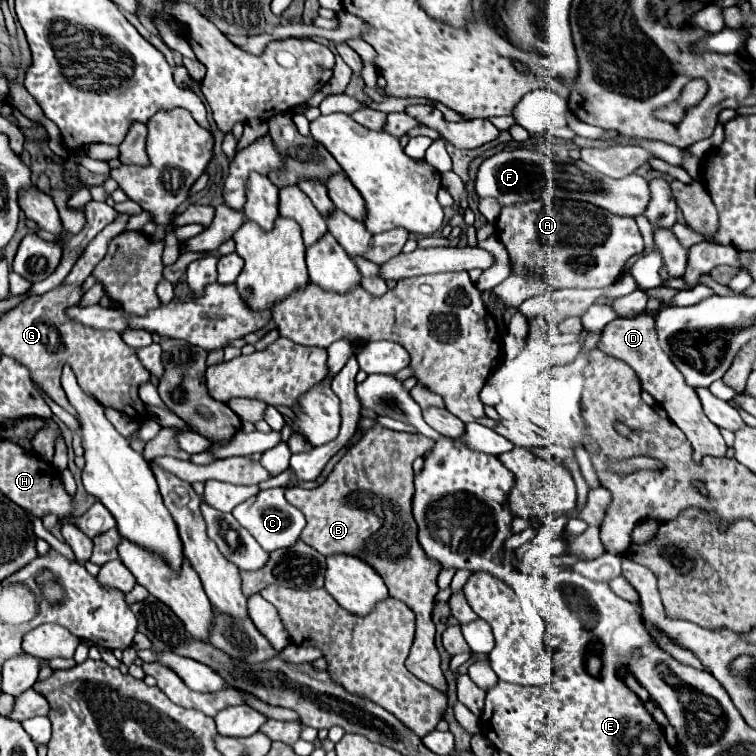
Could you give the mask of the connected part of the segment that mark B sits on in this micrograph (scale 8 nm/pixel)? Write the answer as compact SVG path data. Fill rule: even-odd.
M374 424L364 432L360 442L342 456L324 484L314 490L290 488L286 490L286 500L302 510L308 520L302 534L304 544L324 556L344 552L362 558L384 578L388 594L406 602L416 612L416 638L406 668L418 680L446 694L448 686L440 668L440 654L434 646L432 622L434 596L438 592L436 578L442 566L432 558L428 560L418 542L418 526L412 516L412 462L418 456L424 456L432 446L434 440L428 440L422 434L394 432Z

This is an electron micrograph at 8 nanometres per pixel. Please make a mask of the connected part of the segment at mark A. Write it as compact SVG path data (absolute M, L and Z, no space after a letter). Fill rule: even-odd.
M530 200L504 206L498 216L498 238L516 264L540 270L544 268L550 272L554 276L556 288L606 288L622 276L626 262L644 250L636 220L612 216L594 204L576 200Z

